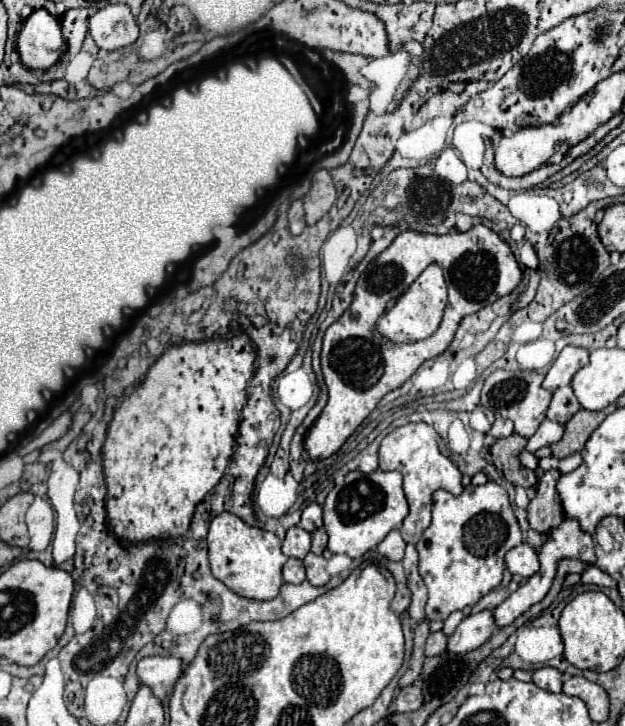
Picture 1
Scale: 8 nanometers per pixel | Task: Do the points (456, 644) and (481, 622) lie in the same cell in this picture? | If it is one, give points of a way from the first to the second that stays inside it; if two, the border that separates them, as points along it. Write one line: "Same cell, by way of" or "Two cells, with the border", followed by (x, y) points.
Same cell, by way of (459, 646), (469, 627)

